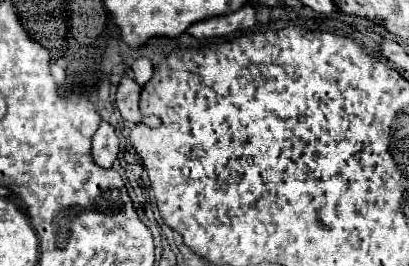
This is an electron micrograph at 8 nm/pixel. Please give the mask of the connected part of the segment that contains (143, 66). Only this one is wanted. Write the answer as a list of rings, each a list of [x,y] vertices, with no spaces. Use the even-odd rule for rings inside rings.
[[[138,58],[138,60],[134,62],[132,70],[134,70],[134,78],[136,78],[136,82],[138,82],[140,86],[144,86],[144,84],[150,80],[152,64],[150,64],[150,60],[148,60],[148,58]]]

